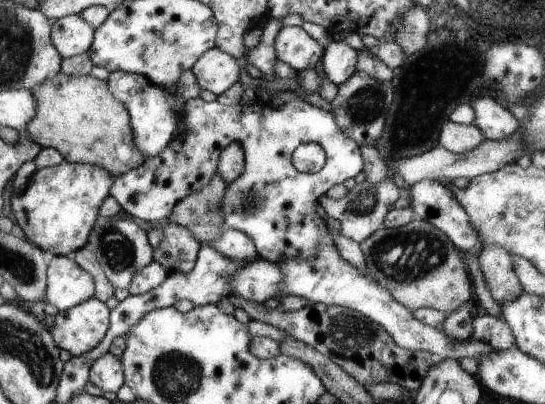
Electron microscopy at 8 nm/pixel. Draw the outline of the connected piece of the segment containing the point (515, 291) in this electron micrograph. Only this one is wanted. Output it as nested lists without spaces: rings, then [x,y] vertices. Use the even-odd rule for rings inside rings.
[[[487,245],[479,253],[479,269],[483,275],[486,288],[489,290],[492,299],[501,307],[505,301],[513,301],[519,295],[523,295],[524,287],[516,274],[516,268],[513,267],[512,253],[499,245]]]

